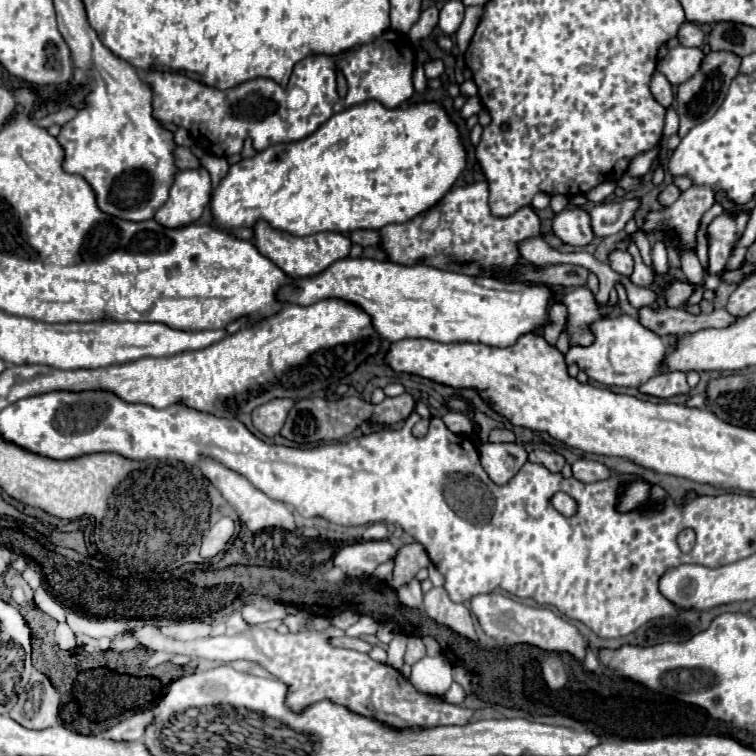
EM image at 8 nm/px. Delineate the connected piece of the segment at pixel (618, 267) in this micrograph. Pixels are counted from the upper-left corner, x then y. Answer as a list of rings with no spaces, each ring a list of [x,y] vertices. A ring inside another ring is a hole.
[[[614,250],[610,254],[610,268],[622,276],[630,276],[632,270],[634,270],[634,260],[628,252],[622,252],[622,250]]]

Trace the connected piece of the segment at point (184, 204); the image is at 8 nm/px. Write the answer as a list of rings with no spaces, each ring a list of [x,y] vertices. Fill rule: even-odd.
[[[206,168],[178,170],[170,186],[170,198],[156,212],[154,220],[168,228],[180,228],[198,220],[210,202],[210,174]]]

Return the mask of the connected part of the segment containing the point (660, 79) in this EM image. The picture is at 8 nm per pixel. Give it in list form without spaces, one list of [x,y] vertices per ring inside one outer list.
[[[654,72],[652,82],[650,82],[650,92],[652,92],[652,96],[654,96],[664,108],[668,108],[668,106],[672,104],[672,86],[670,86],[670,82],[666,80],[664,74]]]

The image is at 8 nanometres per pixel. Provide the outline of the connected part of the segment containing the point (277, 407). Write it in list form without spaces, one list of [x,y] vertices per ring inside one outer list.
[[[274,398],[264,406],[252,410],[252,424],[266,436],[276,436],[290,412],[294,402],[290,398]]]

